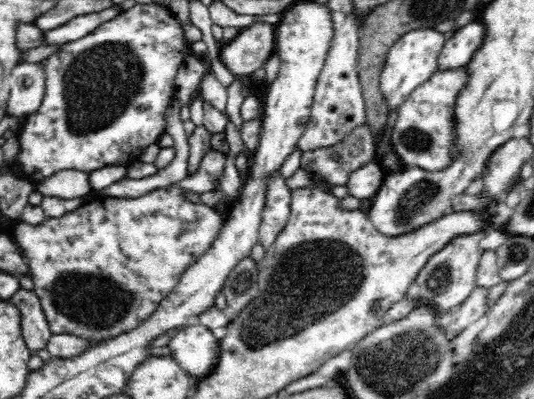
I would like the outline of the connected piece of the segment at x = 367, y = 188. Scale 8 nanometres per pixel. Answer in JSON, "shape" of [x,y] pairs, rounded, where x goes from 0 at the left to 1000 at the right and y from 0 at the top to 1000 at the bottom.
{"shape":[[[706,401],[674,419],[674,424],[667,424],[667,429],[659,429],[652,454],[648,454],[652,491],[680,501],[704,489],[727,431],[719,431],[715,424],[717,416]]]}

